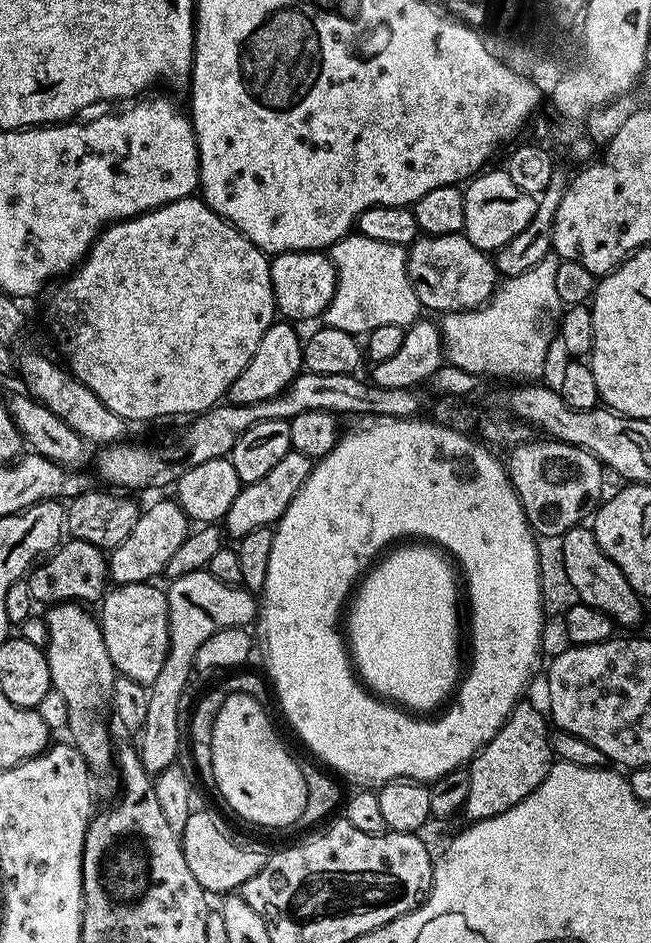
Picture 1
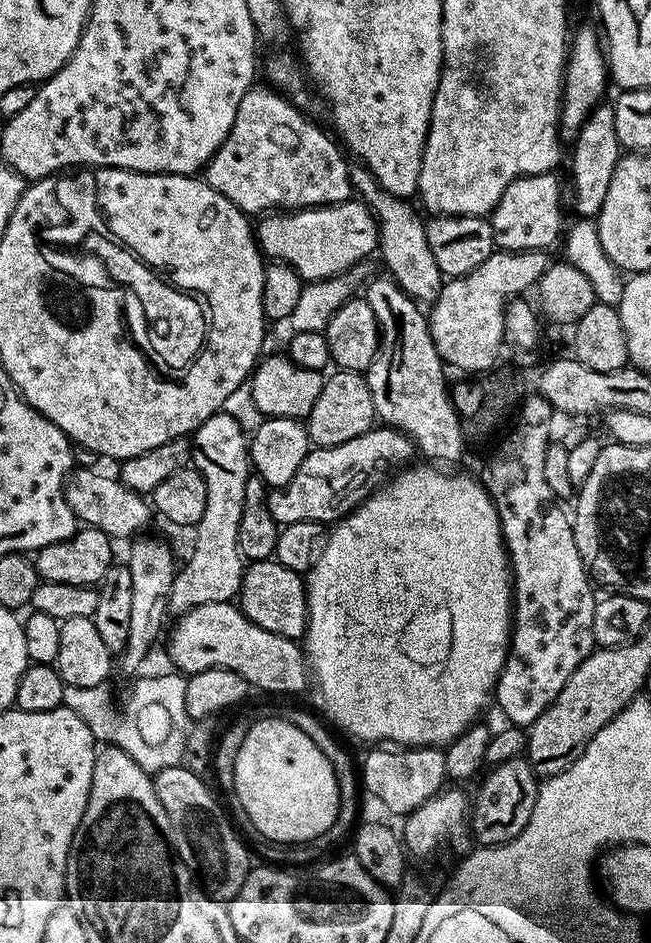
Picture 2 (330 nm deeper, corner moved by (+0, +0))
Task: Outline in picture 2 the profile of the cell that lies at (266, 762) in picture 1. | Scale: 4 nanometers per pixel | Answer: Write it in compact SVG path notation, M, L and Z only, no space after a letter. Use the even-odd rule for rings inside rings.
M268 716L265 720L251 721L248 724L246 738L242 738L242 750L238 750L238 758L234 762L234 786L236 787L234 799L242 802L242 810L246 810L250 822L254 822L257 833L263 839L271 840L276 844L305 844L307 840L318 838L323 832L330 830L340 809L340 787L336 781L332 764L326 758L326 754L322 754L322 750L318 750L318 746L314 746L314 742L310 742L308 735L302 730L298 730L298 726L291 724L286 718L280 717L279 720L276 716Z

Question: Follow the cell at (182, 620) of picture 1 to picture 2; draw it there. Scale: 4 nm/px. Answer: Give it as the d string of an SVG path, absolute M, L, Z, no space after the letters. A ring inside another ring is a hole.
M276 559L254 560L245 567L240 583L238 607L245 618L297 642L305 639L308 630L308 593L306 580L301 573L282 566Z

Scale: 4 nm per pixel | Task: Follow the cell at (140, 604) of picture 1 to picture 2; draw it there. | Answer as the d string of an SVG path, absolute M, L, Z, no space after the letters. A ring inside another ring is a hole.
M210 602L206 606L191 608L183 613L180 620L167 633L168 656L172 659L173 669L184 674L210 670L211 668L229 668L234 670L253 689L261 688L264 692L300 692L310 684L310 668L306 663L305 653L295 640L274 634L270 630L262 630L254 622L245 618L235 603L219 604Z

